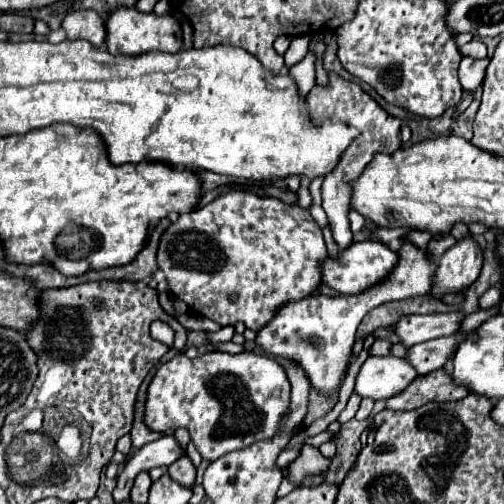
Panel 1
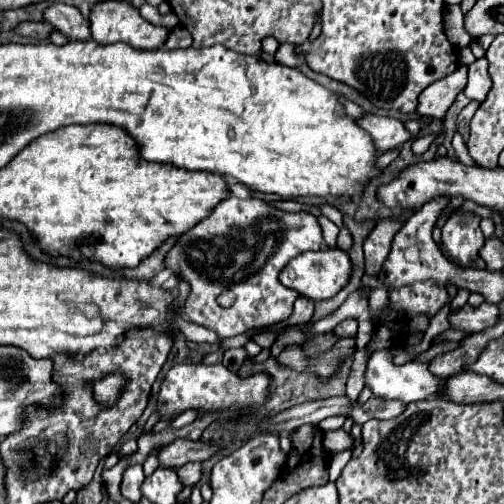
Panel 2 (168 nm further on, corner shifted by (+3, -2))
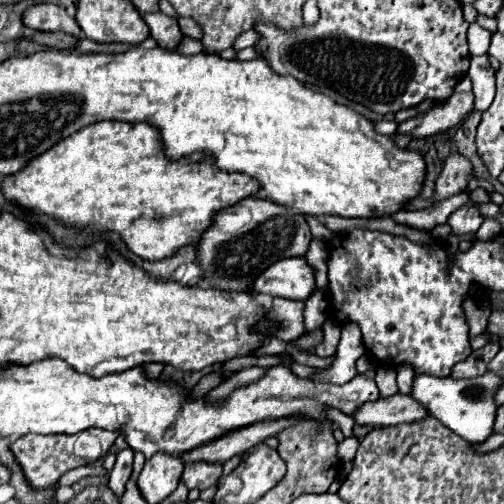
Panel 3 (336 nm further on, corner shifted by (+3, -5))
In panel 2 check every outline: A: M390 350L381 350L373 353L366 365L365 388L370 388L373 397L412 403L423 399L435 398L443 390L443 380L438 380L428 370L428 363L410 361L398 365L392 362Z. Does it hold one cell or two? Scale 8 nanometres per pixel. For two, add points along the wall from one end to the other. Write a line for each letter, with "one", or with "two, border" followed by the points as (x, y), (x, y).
A: one

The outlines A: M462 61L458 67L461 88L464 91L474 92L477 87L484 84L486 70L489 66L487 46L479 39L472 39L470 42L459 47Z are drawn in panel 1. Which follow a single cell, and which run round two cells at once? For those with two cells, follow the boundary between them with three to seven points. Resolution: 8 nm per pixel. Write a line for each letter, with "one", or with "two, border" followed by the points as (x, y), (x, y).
A: two, border (462, 57), (465, 55), (473, 58), (487, 58)

